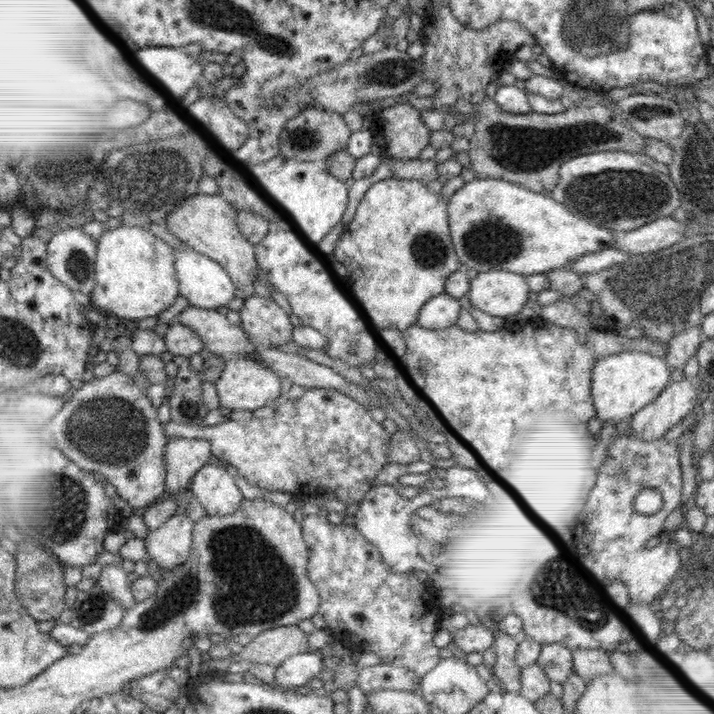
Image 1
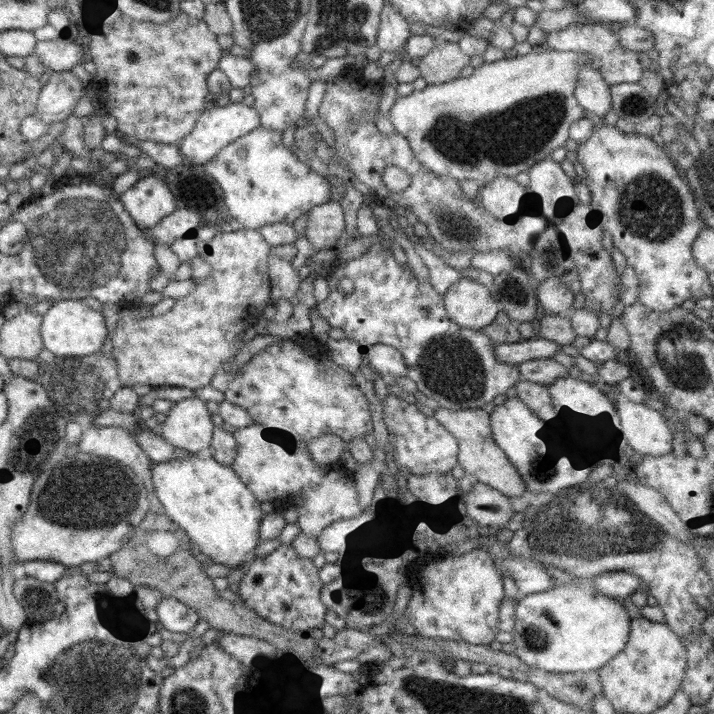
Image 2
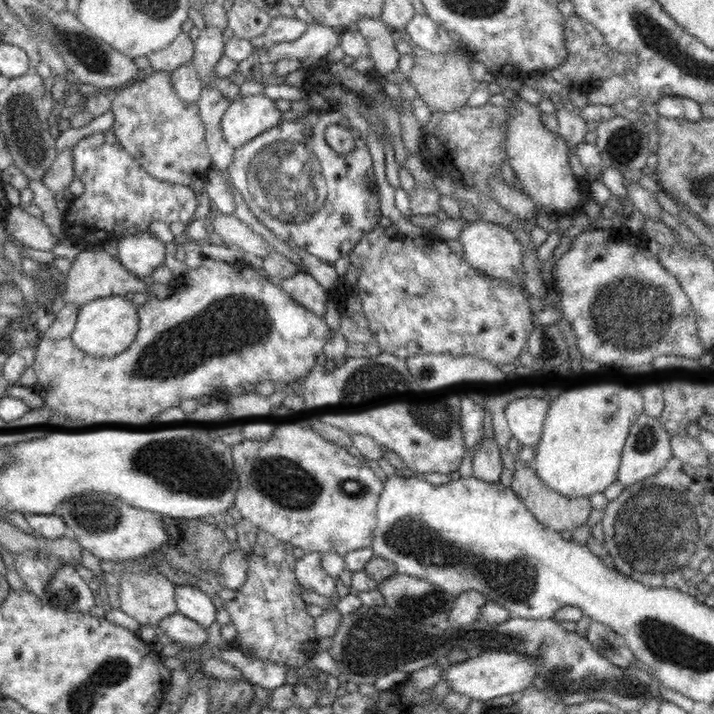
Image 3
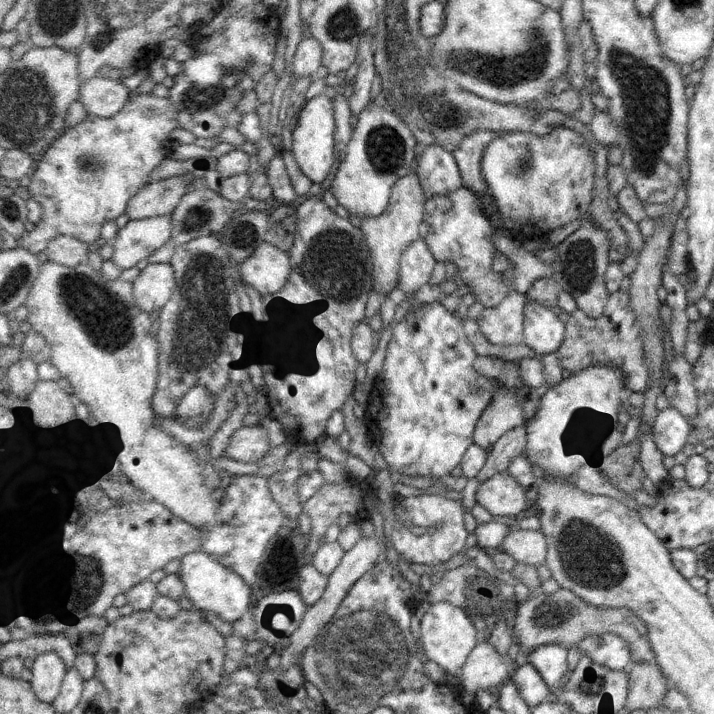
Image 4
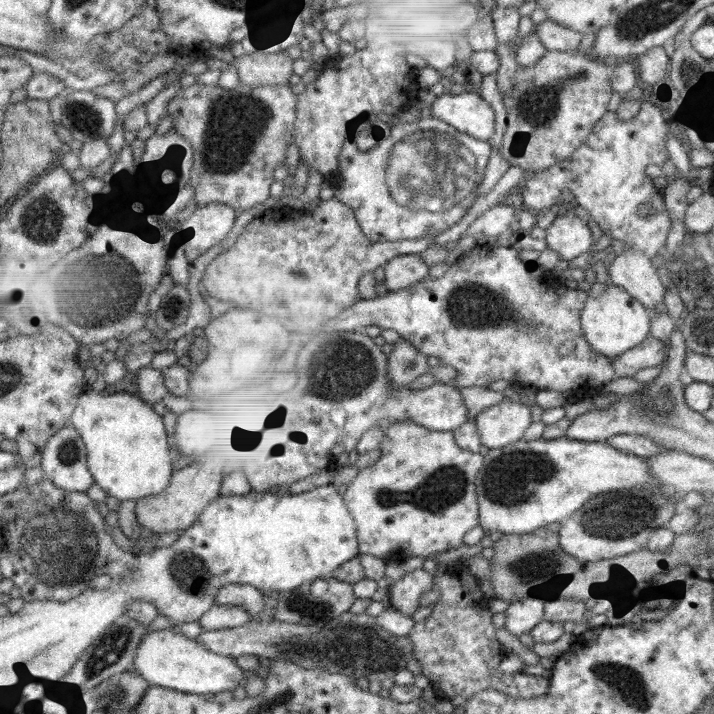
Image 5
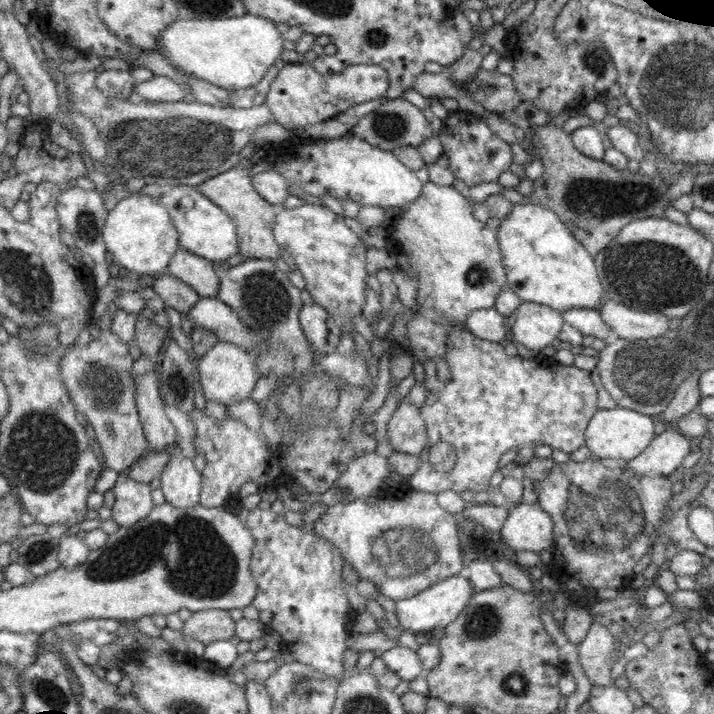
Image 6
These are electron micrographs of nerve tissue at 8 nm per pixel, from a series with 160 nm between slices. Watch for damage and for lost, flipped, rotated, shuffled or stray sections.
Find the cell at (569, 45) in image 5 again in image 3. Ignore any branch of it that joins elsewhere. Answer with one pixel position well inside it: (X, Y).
(181, 51)

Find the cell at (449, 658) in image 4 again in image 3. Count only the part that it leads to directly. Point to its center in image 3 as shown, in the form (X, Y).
(105, 327)

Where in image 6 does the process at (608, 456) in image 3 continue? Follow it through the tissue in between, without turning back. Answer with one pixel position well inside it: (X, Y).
(136, 231)

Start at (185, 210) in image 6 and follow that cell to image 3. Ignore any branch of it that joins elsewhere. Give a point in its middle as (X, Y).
(525, 416)

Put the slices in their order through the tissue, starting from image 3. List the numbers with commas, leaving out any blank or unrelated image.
3, 5, 1, 6, 2, 4

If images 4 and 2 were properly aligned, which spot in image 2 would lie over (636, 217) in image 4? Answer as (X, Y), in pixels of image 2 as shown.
(372, 667)

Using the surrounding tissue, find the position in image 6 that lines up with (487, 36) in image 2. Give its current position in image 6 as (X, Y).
(163, 645)

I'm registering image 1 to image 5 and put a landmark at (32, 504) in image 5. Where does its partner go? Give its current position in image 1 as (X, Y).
(38, 204)

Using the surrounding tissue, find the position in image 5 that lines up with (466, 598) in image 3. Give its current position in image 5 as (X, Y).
(254, 604)

